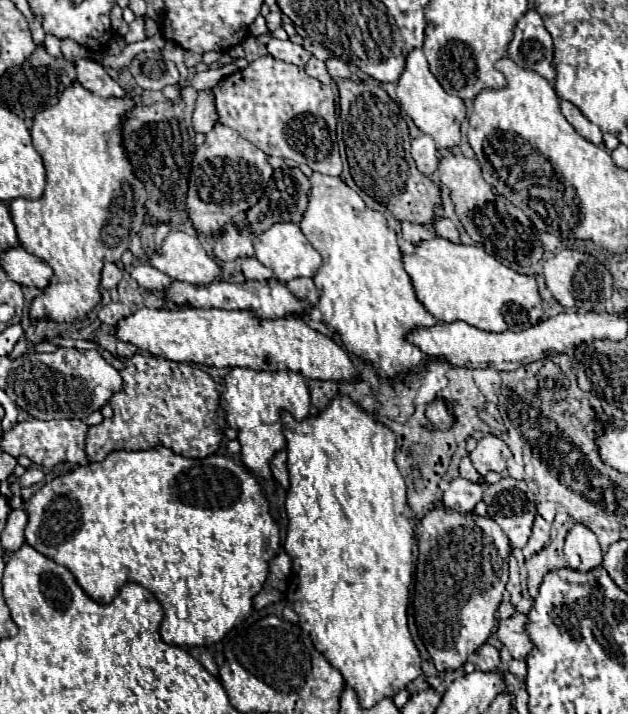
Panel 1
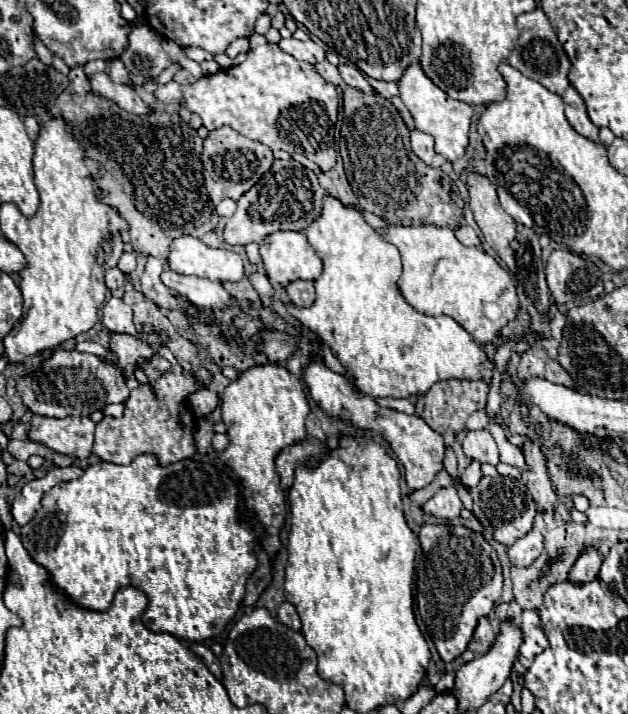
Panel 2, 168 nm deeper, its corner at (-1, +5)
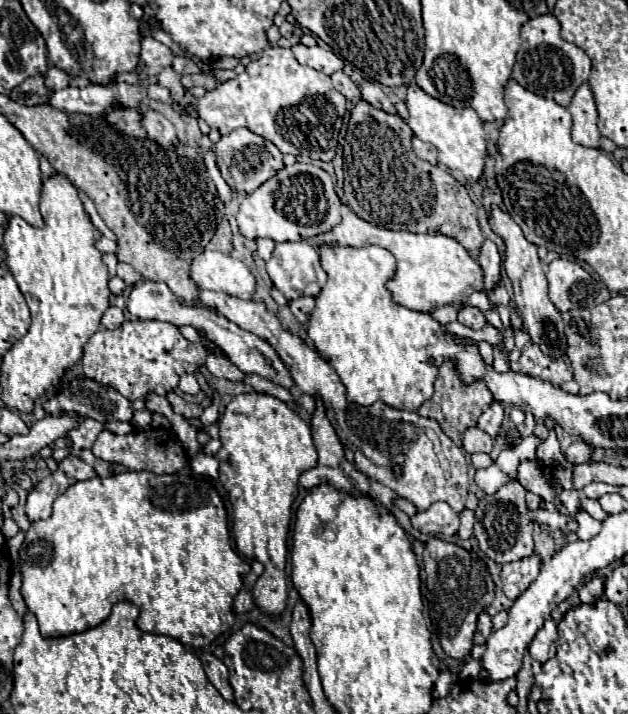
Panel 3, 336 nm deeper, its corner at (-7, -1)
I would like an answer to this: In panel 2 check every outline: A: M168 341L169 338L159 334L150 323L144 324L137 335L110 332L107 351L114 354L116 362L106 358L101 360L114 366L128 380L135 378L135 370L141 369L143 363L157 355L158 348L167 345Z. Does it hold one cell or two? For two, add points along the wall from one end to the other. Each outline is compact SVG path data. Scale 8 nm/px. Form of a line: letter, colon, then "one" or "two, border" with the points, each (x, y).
A: one

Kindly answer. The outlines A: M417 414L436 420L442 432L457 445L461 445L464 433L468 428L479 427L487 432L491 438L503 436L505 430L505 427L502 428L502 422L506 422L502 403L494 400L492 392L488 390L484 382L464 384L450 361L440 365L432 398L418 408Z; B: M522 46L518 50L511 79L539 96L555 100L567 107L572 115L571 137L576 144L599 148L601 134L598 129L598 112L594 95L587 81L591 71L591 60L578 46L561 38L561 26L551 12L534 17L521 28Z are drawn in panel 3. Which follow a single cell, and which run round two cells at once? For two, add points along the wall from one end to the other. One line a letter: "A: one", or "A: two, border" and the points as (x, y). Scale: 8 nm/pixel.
A: two, border (495, 401), (477, 418), (477, 426)
B: two, border (586, 82), (584, 81), (575, 90), (567, 107)

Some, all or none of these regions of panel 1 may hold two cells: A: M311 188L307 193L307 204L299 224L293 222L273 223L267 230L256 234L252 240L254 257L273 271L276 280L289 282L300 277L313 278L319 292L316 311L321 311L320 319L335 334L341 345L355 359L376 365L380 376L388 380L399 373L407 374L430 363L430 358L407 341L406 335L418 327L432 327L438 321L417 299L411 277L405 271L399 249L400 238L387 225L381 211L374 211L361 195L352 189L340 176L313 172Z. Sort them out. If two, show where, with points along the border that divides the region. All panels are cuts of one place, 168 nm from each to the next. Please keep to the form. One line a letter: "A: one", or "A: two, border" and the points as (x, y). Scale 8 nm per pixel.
A: two, border (298, 224), (302, 234), (321, 258), (320, 264), (312, 277)

